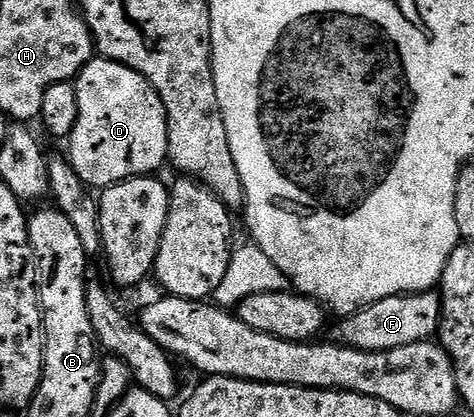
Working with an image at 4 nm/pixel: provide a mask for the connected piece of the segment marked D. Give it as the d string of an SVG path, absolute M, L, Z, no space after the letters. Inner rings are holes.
M98 55L80 70L74 90L78 100L78 118L68 139L68 160L87 187L109 187L117 185L119 181L128 181L131 177L154 175L159 172L157 169L162 164L167 164L170 152L164 103L158 92L148 83L148 79L144 79L144 75L118 61L109 61L108 58Z

